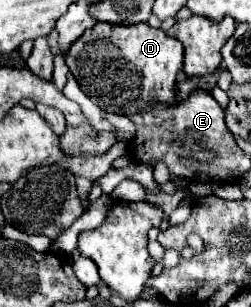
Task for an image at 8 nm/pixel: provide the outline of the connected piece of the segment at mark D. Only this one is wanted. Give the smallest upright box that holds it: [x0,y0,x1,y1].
[66,22,184,114]

